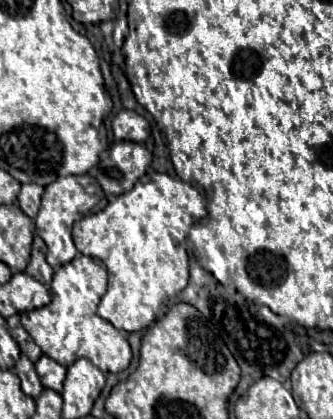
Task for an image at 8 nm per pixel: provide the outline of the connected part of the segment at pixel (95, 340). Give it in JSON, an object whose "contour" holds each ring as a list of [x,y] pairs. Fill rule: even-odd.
{"contour":[[[78,254],[72,262],[60,266],[52,278],[52,302],[32,312],[20,314],[20,324],[50,356],[62,366],[70,366],[78,358],[88,358],[102,372],[122,372],[128,368],[132,352],[128,340],[106,320],[96,314],[98,302],[106,292],[106,268],[98,258]]]}

